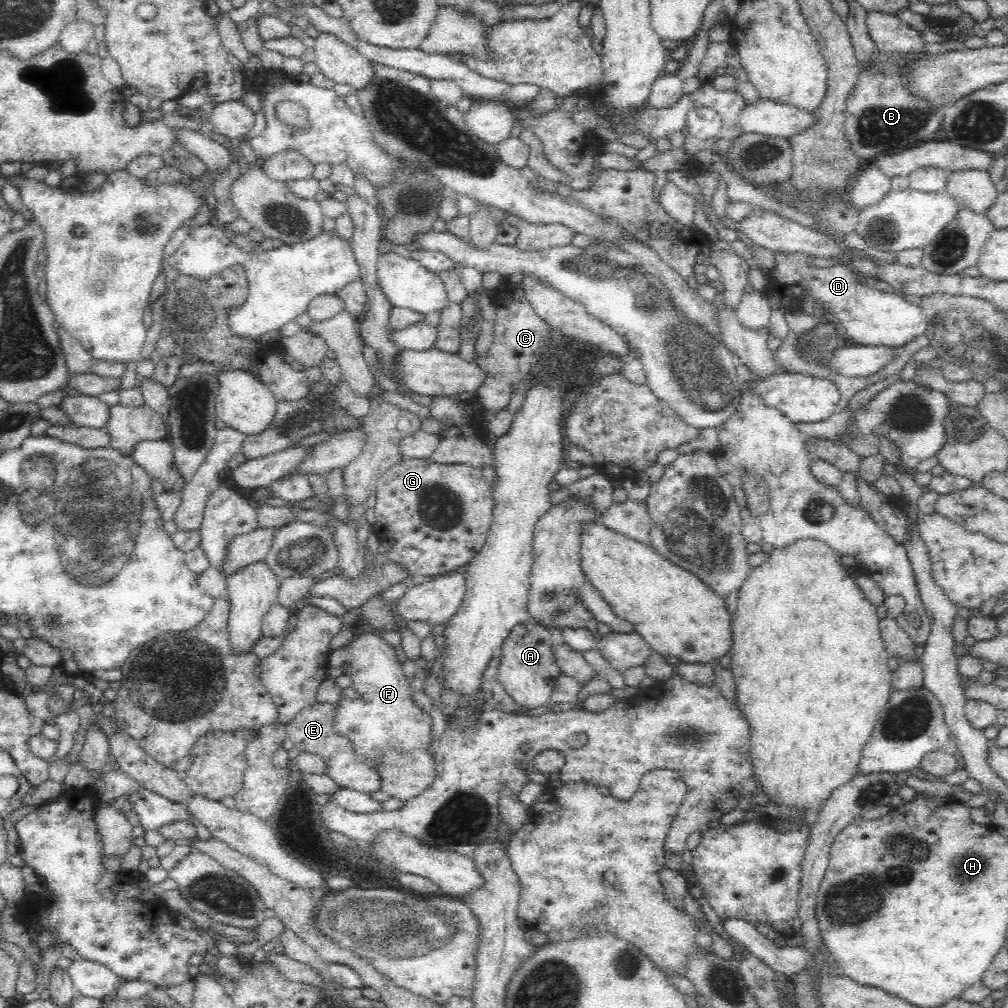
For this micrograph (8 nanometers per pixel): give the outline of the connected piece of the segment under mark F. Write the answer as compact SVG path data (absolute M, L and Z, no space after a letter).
M366 630L355 637L350 648L329 651L329 659L326 662L328 668L340 667L343 662L351 664L348 674L352 682L340 690L340 698L334 704L337 707L334 733L346 737L354 751L362 756L362 759L368 759L370 765L378 771L381 780L380 791L386 793L388 798L397 798L406 803L422 794L435 779L435 760L431 752L433 716L415 703L414 692L393 646L386 643L376 632Z

